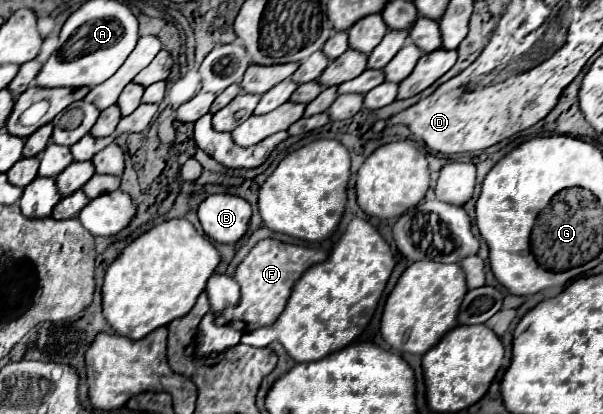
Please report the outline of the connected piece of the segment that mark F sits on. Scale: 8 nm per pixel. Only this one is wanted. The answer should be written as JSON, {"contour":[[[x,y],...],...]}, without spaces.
{"contour":[[[274,238],[260,240],[234,272],[234,280],[240,284],[242,296],[236,308],[228,308],[222,312],[222,316],[228,320],[228,326],[244,332],[248,328],[260,328],[272,324],[278,318],[278,314],[284,310],[292,286],[302,276],[302,272],[306,272],[310,266],[318,262],[324,262],[326,258],[328,254],[322,248],[310,248],[308,252],[306,246],[286,244]]]}

